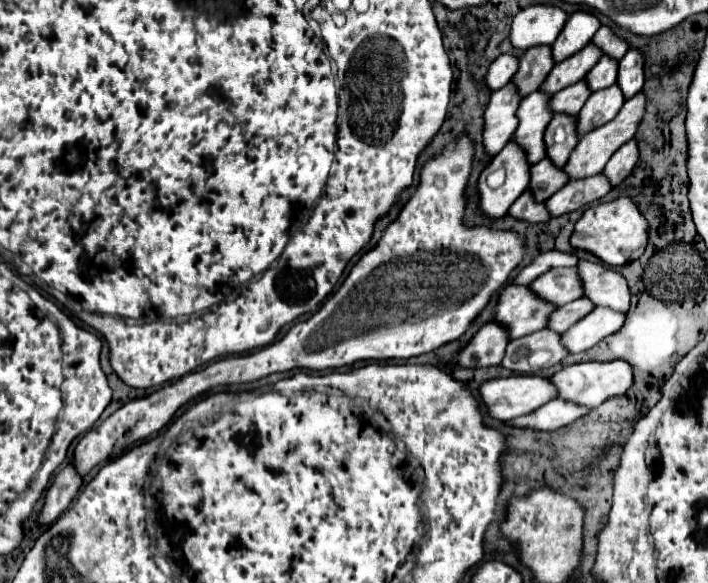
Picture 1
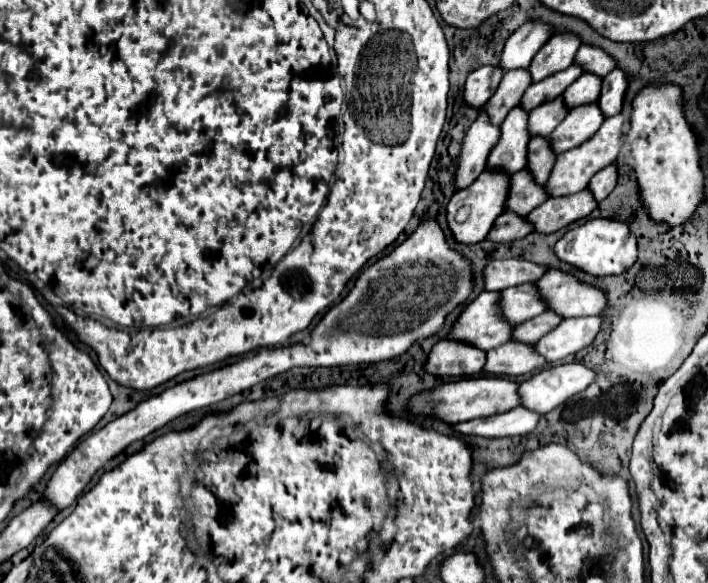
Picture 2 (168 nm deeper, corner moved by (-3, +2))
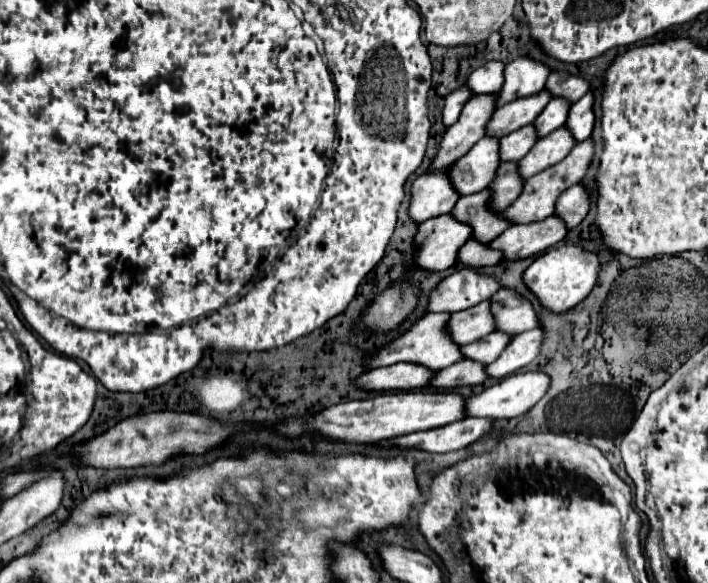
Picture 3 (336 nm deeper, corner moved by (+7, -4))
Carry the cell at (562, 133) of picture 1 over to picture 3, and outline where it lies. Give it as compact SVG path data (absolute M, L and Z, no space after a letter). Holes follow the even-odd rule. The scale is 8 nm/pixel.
M504 161L498 167L496 179L490 185L490 189L492 189L490 207L494 211L504 211L508 205L512 205L520 197L522 185L524 185L524 179L522 179L522 175L518 171L518 163L514 163L514 161L506 163Z

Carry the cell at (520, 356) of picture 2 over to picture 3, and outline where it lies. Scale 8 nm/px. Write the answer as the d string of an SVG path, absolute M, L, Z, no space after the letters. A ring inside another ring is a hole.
M460 361L436 373L432 385L440 389L456 389L464 385L480 385L486 377L486 365L478 365L476 361Z

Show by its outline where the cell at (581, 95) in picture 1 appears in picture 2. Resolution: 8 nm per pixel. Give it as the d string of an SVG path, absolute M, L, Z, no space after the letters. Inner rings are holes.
M562 97L542 103L540 107L528 113L528 133L530 137L548 137L558 123L568 115L568 109L562 107Z

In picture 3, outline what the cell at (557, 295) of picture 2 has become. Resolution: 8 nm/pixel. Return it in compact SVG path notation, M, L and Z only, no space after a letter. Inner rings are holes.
M500 289L490 297L492 313L496 317L496 329L506 333L524 333L540 325L540 317L532 303L514 289Z

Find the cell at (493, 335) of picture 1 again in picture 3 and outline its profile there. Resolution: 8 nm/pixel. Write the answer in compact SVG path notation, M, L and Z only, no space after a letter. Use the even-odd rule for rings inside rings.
M394 363L390 367L378 367L364 373L358 379L358 385L366 391L410 391L428 387L434 375L436 371L418 363Z

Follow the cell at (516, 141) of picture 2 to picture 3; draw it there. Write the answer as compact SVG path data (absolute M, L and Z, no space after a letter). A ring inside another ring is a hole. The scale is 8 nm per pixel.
M482 137L450 167L450 179L454 181L454 189L458 193L472 195L486 189L490 181L494 181L494 173L500 165L498 145L498 137Z

